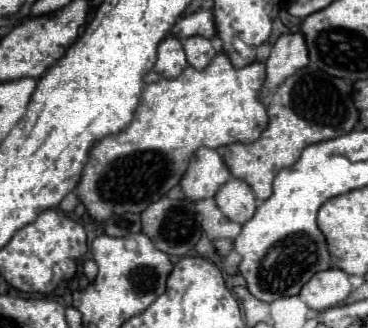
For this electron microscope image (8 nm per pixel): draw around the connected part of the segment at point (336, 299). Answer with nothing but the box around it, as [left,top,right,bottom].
[299,269,351,311]

